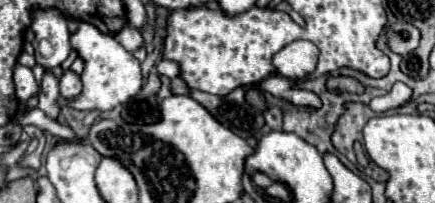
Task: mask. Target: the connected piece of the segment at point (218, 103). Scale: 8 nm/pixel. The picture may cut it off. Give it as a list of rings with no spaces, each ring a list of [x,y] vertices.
[[[235,89],[233,93],[225,97],[217,97],[217,95],[203,93],[203,91],[189,91],[189,97],[201,103],[221,125],[225,125],[233,133],[239,133],[245,139],[259,137],[255,133],[257,121],[251,115],[255,113],[255,109],[245,101],[243,89]]]

